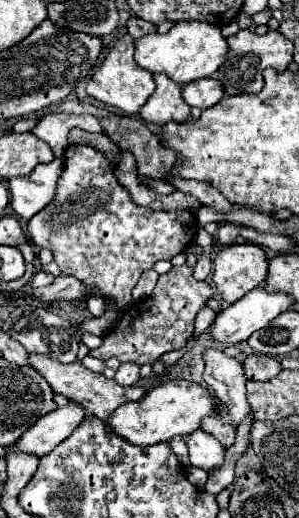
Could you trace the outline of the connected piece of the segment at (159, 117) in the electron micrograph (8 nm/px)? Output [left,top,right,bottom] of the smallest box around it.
[139,73,191,125]

